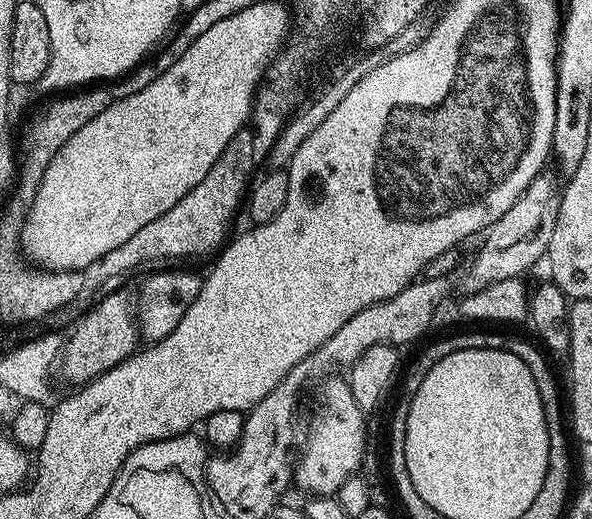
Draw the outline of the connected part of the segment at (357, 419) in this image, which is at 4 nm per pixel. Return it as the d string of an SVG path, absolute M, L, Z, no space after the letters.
M328 377L322 380L319 399L323 408L319 420L307 435L303 456L298 456L293 467L293 479L311 497L331 497L341 489L345 480L352 478L360 470L363 451L369 442L365 413L353 401L350 382L343 377Z

